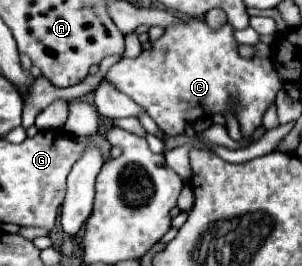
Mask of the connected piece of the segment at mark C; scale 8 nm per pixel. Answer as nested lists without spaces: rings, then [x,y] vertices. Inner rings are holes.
[[[182,18],[178,24],[166,28],[164,36],[152,42],[152,50],[144,50],[136,58],[118,60],[104,78],[110,78],[118,90],[128,94],[138,106],[142,106],[152,120],[164,130],[168,136],[184,134],[186,126],[204,116],[216,114],[232,114],[240,122],[240,132],[250,136],[256,128],[262,126],[264,112],[274,104],[278,90],[282,88],[282,80],[278,78],[276,66],[270,58],[242,58],[238,54],[238,42],[234,40],[234,28],[226,22],[218,30],[210,28],[204,18]]]

